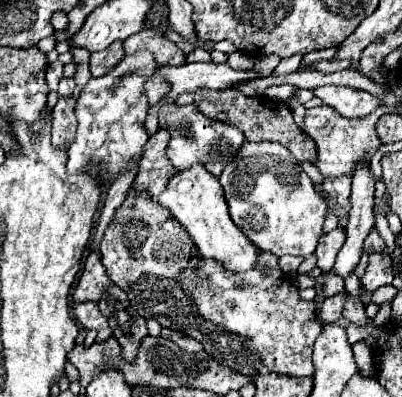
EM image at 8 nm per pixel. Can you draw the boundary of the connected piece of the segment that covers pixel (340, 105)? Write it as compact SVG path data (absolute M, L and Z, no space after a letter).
M321 86L313 88L313 94L345 118L363 118L379 106L379 98L373 94L345 86Z

